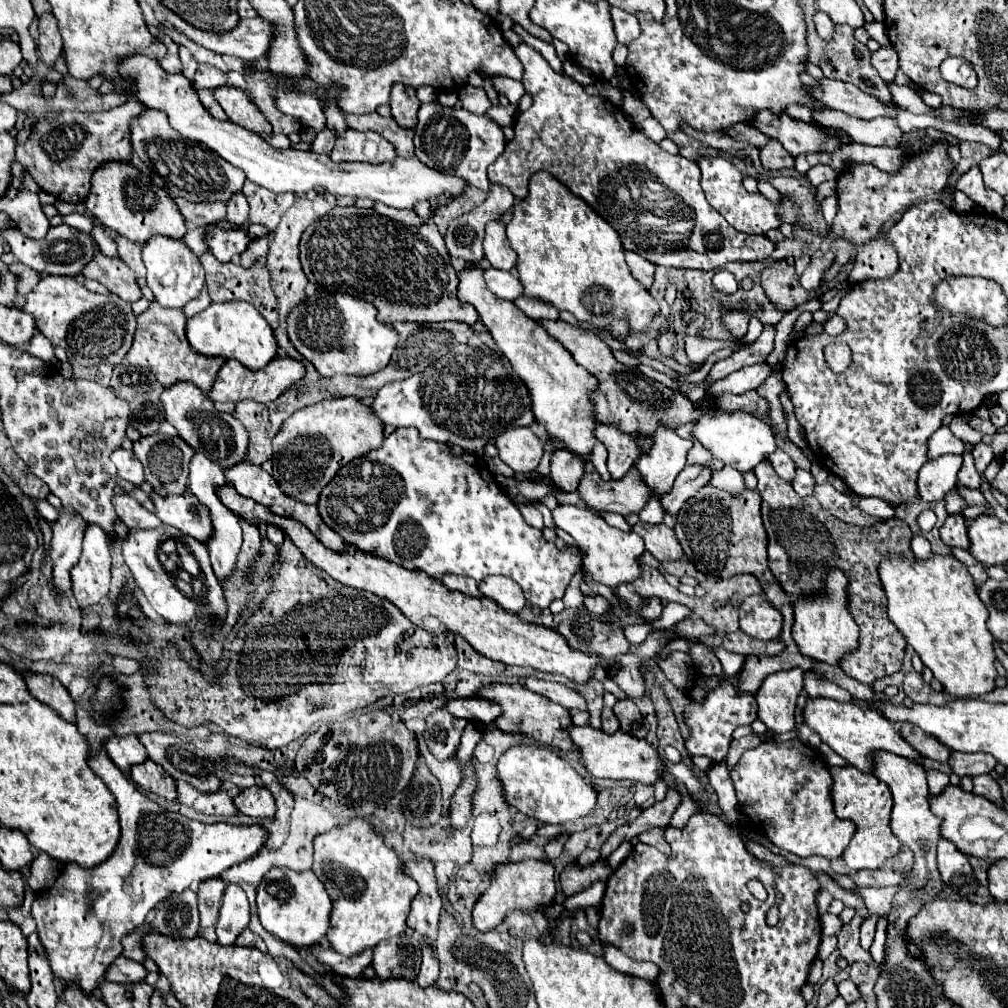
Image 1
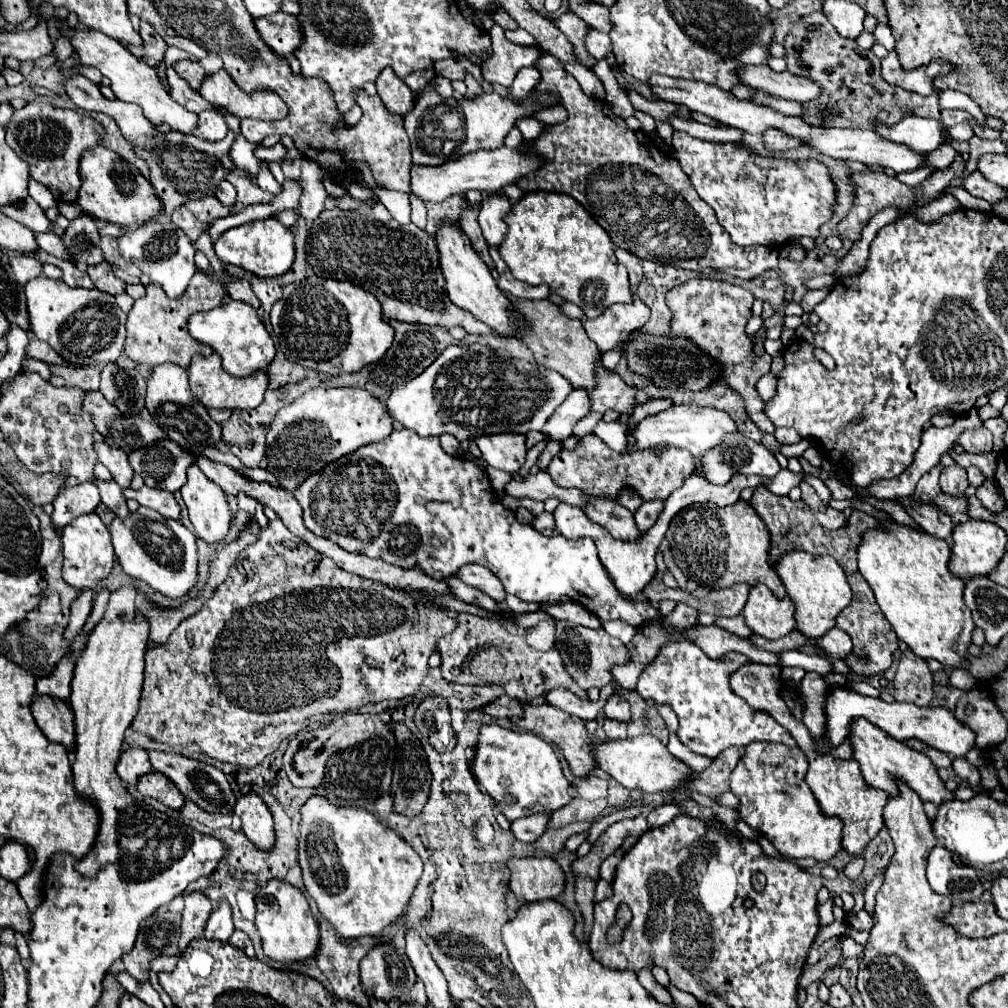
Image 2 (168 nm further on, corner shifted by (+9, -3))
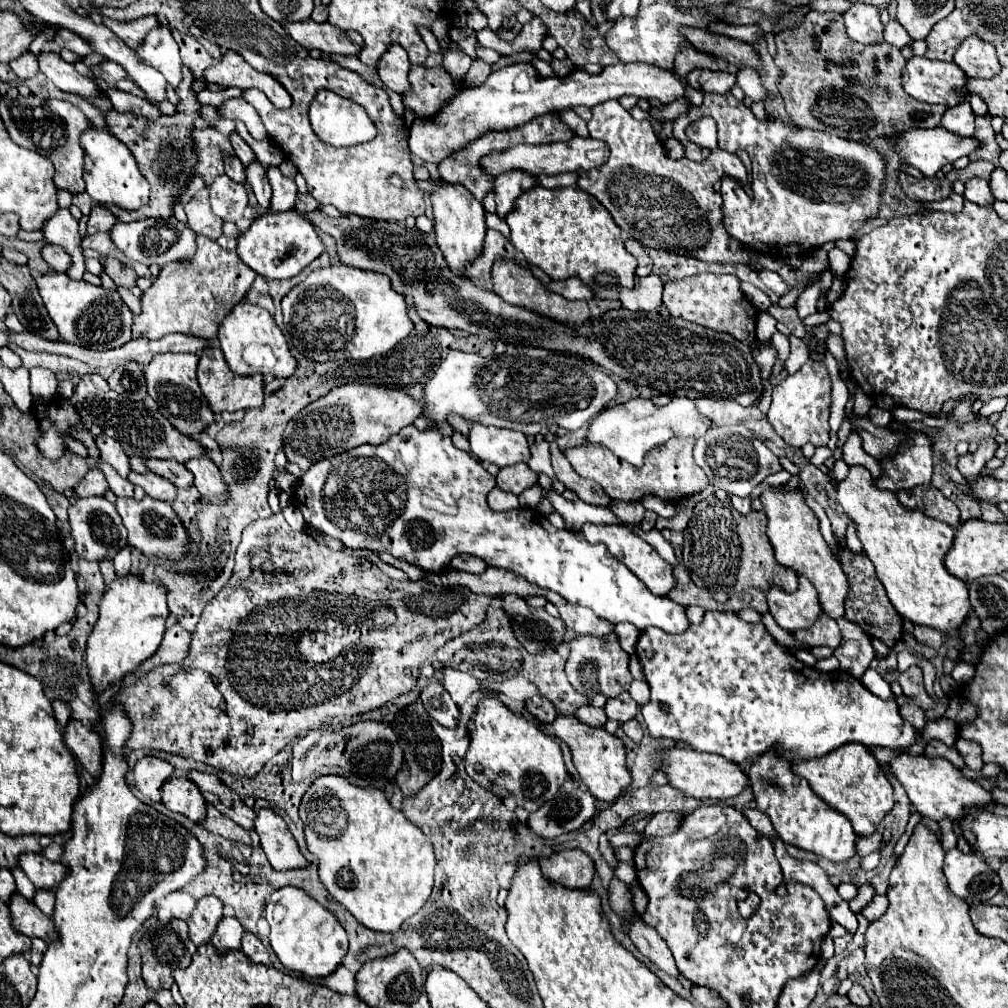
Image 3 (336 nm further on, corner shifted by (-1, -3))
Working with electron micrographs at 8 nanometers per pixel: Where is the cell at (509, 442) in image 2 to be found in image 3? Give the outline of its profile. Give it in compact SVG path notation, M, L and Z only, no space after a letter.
M473 423L469 433L469 443L471 451L477 457L491 461L497 467L527 463L531 459L527 437L519 431L483 427L479 423Z

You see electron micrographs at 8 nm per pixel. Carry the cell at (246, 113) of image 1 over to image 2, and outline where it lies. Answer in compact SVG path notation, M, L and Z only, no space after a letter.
M225 69L207 75L199 87L199 93L207 101L223 105L239 119L279 119L287 115L287 107L283 99L275 95L275 91L253 91L251 97L249 93L243 93L237 83L233 83L231 75Z

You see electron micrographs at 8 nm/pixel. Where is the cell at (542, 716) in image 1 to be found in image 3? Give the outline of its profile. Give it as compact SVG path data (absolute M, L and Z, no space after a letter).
M559 715L553 723L543 725L543 729L549 735L555 735L569 745L569 749L573 753L573 759L575 759L575 769L579 771L581 781L589 787L589 791L597 799L615 801L621 795L621 791L631 785L631 773L625 765L625 747L623 747L619 737L609 735L601 727L589 727L573 715L569 715L569 717Z

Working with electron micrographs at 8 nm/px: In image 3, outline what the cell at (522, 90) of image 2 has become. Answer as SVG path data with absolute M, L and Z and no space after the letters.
M553 59L553 61L551 61L551 69L555 71L557 77L563 77L563 75L569 75L569 73L575 69L575 65L573 65L569 59L563 59L563 61Z

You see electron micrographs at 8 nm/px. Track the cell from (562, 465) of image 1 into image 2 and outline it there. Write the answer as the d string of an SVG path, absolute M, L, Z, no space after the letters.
M587 435L577 443L573 451L563 449L551 461L547 473L553 477L557 485L577 487L587 495L617 499L619 491L629 487L637 491L645 501L651 501L651 499L667 499L677 487L681 487L681 483L695 473L695 459L689 455L689 451L683 451L679 447L665 447L663 455L655 455L651 449L621 455L605 447L605 443L597 439L597 435Z

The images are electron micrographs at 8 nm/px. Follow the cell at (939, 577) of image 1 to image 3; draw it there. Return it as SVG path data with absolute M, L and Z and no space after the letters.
M853 465L847 479L841 481L837 487L837 501L841 503L845 513L855 521L857 535L863 543L867 557L875 565L877 577L883 583L891 605L897 609L901 617L909 619L913 625L931 627L943 633L945 637L961 637L961 627L969 617L969 613L973 611L973 607L969 603L967 585L957 577L953 577L945 567L945 555L953 547L955 529L943 523L937 523L935 519L923 515L921 511L911 511L901 507L901 503L895 499L895 493L875 491L875 487L871 487L871 479L873 479L871 473L863 465Z

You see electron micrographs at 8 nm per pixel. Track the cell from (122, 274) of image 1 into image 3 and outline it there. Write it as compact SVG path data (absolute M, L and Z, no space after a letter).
M107 259L107 263L105 263L105 273L113 279L113 283L117 285L117 287L127 287L127 289L131 289L133 285L135 285L135 281L137 281L137 273L131 269L131 267L127 267L127 265L123 265L121 261L117 261L117 259Z

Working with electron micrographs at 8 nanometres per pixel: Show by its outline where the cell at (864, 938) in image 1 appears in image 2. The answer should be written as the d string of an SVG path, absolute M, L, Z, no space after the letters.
M861 909L857 913L849 913L847 923L857 931L869 931L873 927L873 917L865 909Z

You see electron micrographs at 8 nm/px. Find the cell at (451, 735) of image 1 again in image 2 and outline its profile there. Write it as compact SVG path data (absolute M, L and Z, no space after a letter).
M429 695L415 709L415 725L417 729L431 741L431 745L439 751L451 751L457 743L457 737L451 727L449 705L443 697Z

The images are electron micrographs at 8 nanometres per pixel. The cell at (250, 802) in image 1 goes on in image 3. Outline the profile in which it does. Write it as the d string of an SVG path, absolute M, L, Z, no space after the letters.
M259 809L253 829L261 839L261 849L275 869L303 867L305 859L299 853L299 847L279 813L273 809Z

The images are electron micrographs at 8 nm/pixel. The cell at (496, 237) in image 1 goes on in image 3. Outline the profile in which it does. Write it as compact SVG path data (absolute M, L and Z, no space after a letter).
M511 171L509 175L499 175L493 181L493 193L495 193L495 203L497 203L497 217L505 219L513 207L515 199L535 187L535 177L523 175L523 171Z

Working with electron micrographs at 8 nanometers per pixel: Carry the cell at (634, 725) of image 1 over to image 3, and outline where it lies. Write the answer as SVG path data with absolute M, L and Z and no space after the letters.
M625 691L613 699L607 699L607 705L605 705L605 713L609 719L615 719L619 723L625 723L629 719L635 717L637 713L637 703L633 701L633 697Z

